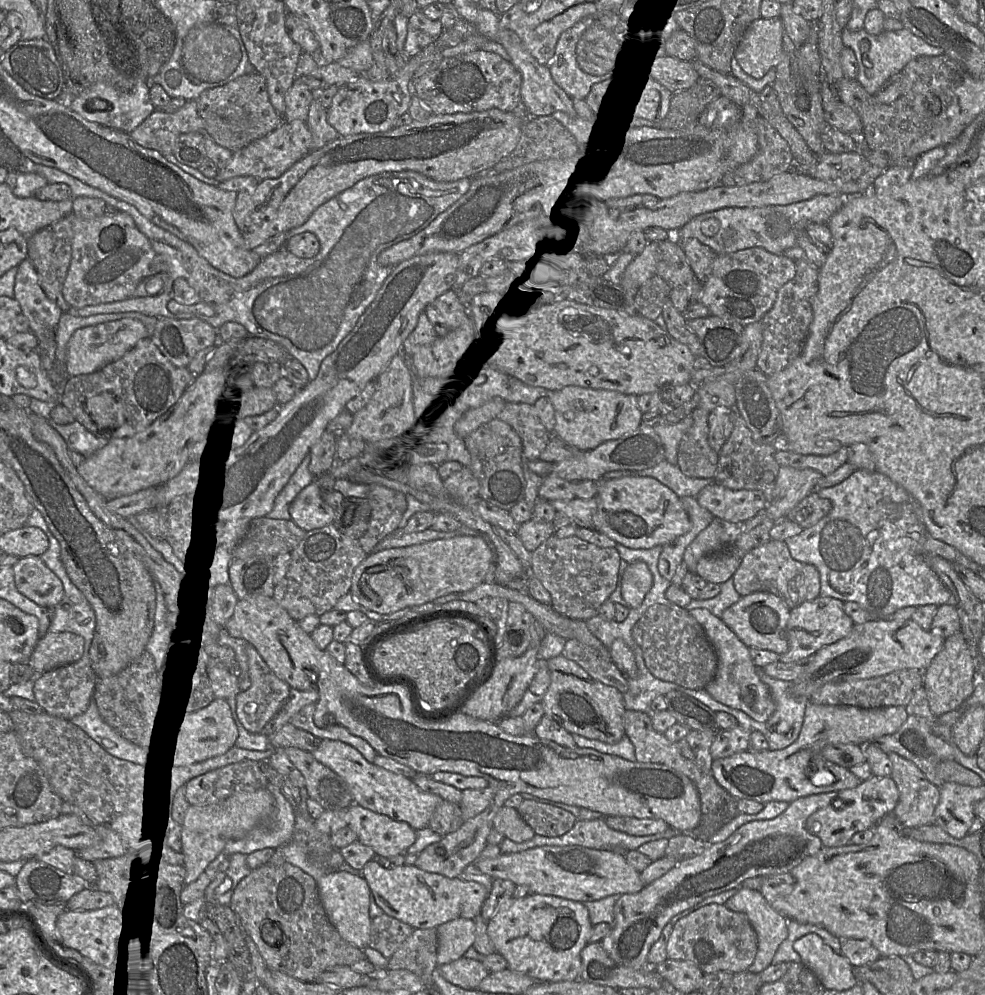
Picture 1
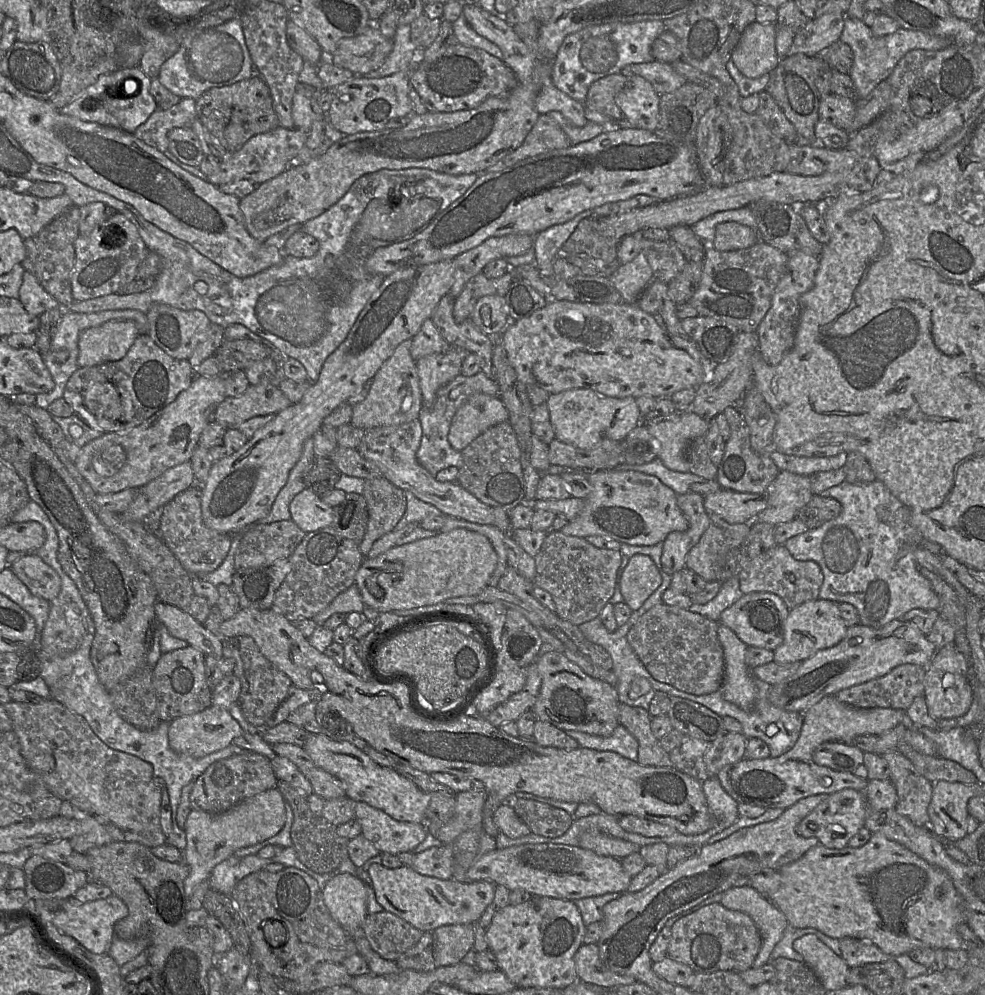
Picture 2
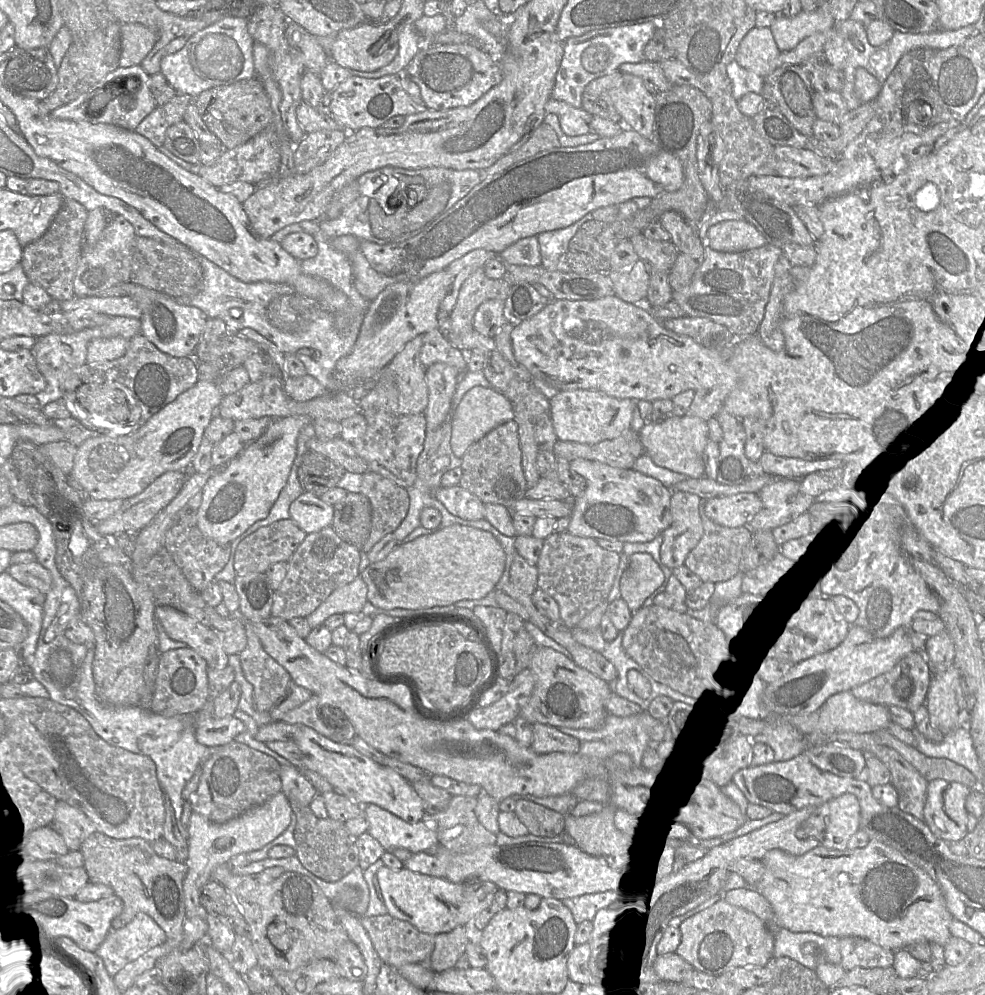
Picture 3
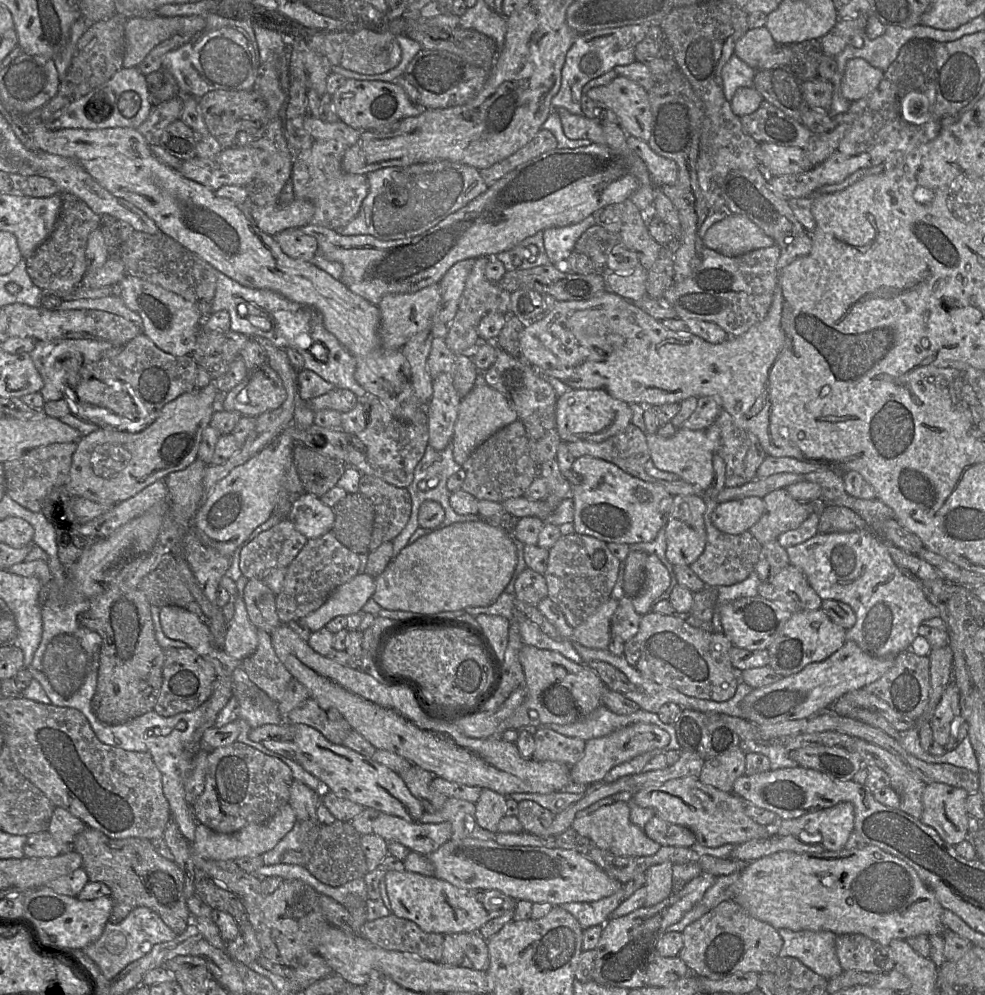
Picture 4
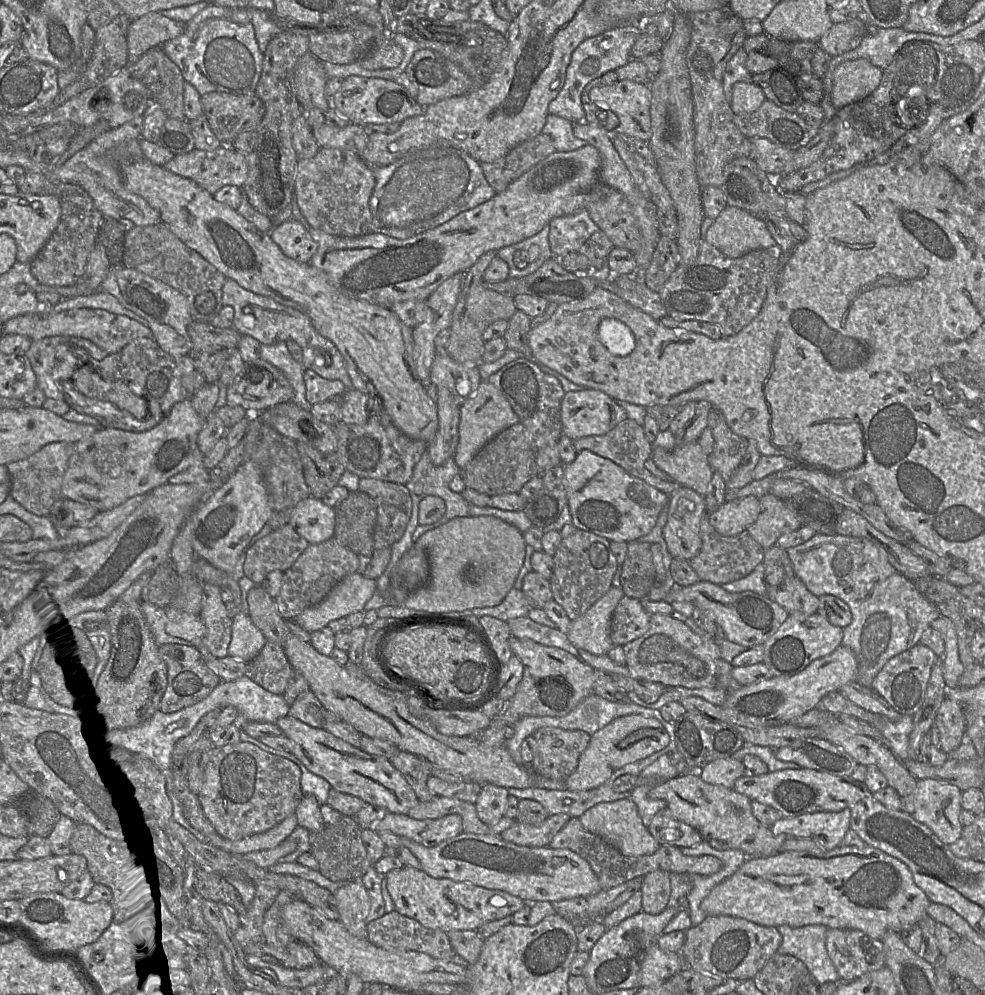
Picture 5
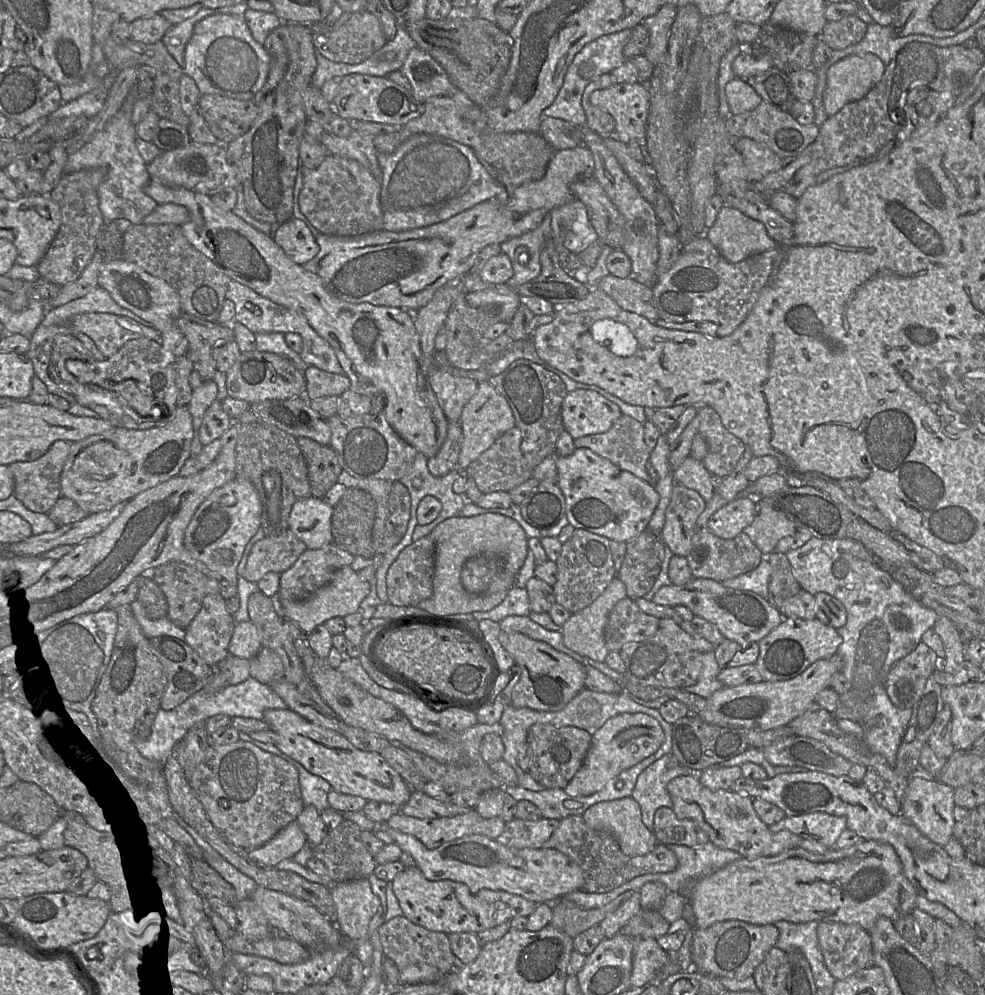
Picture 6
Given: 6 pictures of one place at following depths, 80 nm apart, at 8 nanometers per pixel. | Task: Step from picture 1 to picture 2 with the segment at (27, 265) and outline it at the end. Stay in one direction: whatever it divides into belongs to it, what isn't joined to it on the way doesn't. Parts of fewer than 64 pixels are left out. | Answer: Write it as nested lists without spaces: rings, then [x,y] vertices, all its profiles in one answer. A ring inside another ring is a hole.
[[[30,272],[23,274],[23,280],[19,289],[19,301],[25,310],[36,317],[45,311],[59,307],[59,303],[40,285],[38,280]]]

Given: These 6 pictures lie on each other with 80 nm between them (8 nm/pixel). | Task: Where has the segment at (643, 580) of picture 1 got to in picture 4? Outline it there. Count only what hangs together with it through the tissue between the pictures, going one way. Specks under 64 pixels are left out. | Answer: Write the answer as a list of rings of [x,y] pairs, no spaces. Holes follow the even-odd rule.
[[[656,554],[647,557],[645,580],[639,593],[632,598],[633,606],[638,614],[643,616],[650,612],[654,600],[670,585],[670,576],[666,566]]]

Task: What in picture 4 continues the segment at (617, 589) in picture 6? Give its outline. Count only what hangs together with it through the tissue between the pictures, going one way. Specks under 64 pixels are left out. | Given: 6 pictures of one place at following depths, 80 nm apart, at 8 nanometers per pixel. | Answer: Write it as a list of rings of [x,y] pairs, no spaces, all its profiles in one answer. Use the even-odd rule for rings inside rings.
[[[610,597],[601,604],[580,625],[574,628],[571,642],[598,650],[608,649],[611,639],[611,618],[618,605],[618,601]]]

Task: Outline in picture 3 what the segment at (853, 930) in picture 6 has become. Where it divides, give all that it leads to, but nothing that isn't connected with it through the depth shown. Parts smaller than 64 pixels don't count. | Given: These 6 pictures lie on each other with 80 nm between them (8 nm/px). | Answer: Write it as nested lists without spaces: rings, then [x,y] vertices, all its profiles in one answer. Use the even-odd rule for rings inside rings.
[[[842,937],[839,940],[841,966],[845,971],[855,967],[887,968],[893,966],[895,951],[858,937]]]

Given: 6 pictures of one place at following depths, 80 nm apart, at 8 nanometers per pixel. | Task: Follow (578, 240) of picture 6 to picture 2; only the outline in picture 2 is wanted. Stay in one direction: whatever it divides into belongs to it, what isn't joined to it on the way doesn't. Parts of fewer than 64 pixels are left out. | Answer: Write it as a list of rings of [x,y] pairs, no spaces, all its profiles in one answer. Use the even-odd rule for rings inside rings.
[[[593,209],[577,214],[571,220],[553,225],[534,236],[535,266],[542,277],[554,275],[553,263],[561,255],[562,246],[576,229],[579,222],[593,215]]]

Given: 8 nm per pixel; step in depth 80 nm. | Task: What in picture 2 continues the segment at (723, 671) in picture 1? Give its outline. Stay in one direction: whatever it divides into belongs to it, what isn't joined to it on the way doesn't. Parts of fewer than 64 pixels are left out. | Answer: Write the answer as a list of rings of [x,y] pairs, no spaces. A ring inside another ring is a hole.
[[[719,624],[718,638],[724,652],[723,698],[743,710],[753,709],[757,689],[751,668],[746,663],[746,645],[729,627]]]

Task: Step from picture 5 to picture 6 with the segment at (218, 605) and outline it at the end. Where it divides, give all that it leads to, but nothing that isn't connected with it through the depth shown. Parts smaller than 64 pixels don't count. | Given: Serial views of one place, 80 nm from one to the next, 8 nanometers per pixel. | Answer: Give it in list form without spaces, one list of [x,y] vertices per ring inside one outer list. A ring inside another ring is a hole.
[[[208,594],[199,613],[186,628],[184,641],[215,668],[230,655],[228,647],[236,624],[221,594]]]

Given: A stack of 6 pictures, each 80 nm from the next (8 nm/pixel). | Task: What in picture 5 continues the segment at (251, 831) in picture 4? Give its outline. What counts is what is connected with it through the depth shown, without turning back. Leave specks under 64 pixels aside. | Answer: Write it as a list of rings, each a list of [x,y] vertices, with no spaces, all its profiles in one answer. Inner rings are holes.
[[[293,813],[266,832],[254,834],[238,841],[231,841],[227,852],[243,856],[249,852],[274,848],[285,840],[297,826],[297,819]]]

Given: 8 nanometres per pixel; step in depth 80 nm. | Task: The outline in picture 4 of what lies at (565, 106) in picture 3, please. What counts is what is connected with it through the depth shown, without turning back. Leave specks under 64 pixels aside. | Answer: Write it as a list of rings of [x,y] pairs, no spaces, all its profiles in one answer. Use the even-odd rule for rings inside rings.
[[[564,108],[554,111],[560,116],[565,135],[573,140],[588,139],[592,143],[606,145],[602,125],[584,115],[575,115]]]

